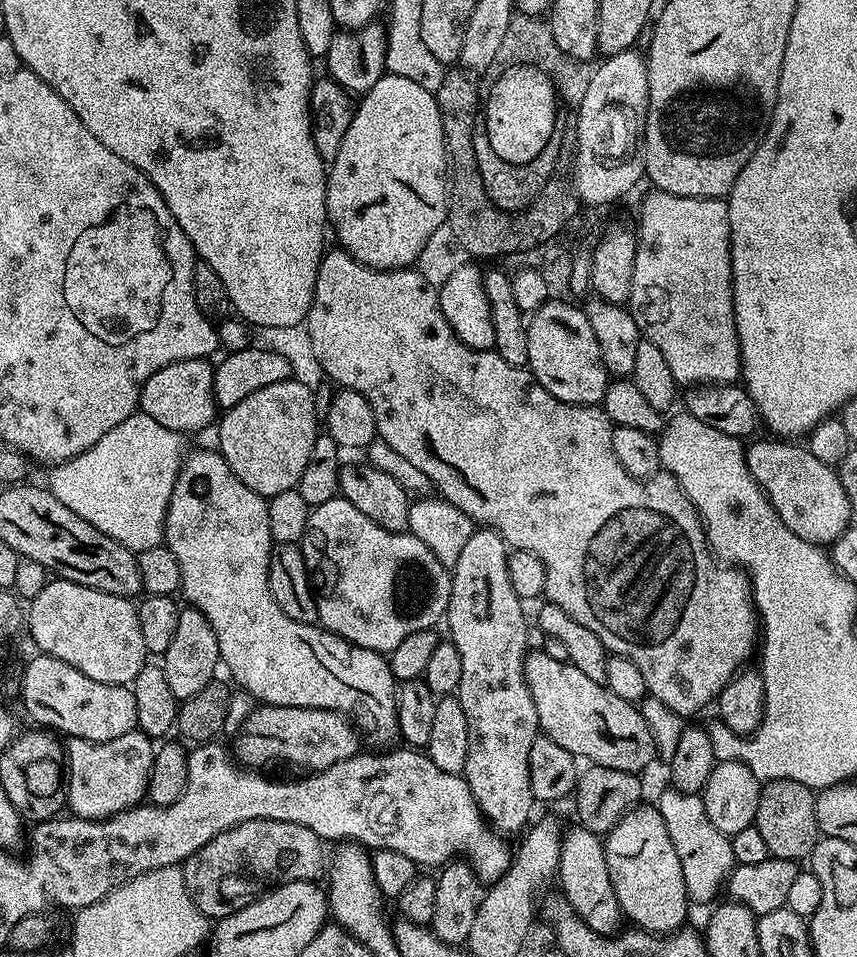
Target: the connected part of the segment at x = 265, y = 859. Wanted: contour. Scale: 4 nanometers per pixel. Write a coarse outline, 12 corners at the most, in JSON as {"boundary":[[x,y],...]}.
{"boundary":[[246,820],[183,861],[198,910],[228,915],[247,876],[315,881],[326,848],[306,826]]}

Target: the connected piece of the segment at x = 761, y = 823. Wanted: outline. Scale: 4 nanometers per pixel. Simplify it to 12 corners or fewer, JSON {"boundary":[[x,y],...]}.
{"boundary":[[767,781],[753,823],[769,855],[799,861],[818,839],[815,791]]}

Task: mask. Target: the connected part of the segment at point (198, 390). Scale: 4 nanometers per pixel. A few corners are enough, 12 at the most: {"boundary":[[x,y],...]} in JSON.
{"boundary":[[213,365],[162,366],[142,386],[139,411],[170,430],[213,420]]}

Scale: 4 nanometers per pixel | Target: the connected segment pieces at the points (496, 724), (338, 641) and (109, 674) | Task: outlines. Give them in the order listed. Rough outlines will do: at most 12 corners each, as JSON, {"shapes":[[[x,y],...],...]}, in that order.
{"shapes":[[[504,537],[450,569],[462,775],[501,834],[529,823],[540,726]],[[185,455],[163,543],[257,701],[397,739],[385,653],[278,606],[268,500]],[[49,579],[26,632],[90,678],[131,682],[146,662],[136,613]]]}

